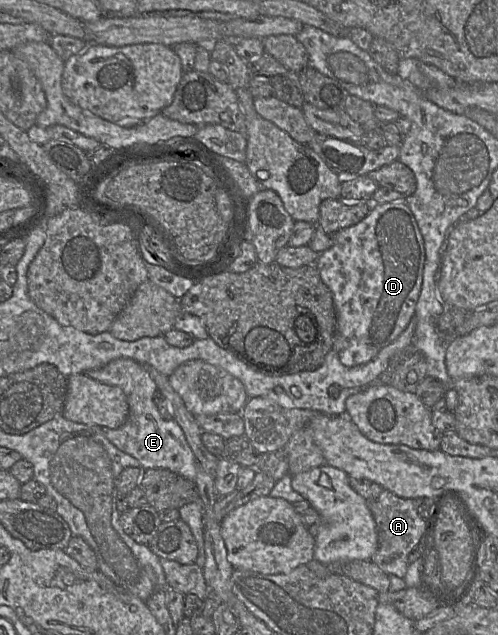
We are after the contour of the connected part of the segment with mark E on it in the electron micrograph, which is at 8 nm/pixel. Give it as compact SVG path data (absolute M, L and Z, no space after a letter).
M119 358L99 369L90 370L83 374L103 384L118 386L126 395L129 413L124 424L117 429L103 428L105 437L114 446L137 459L143 470L168 469L195 482L198 462L178 423L173 418L165 420L160 415L153 400L157 385L146 367L132 359Z

